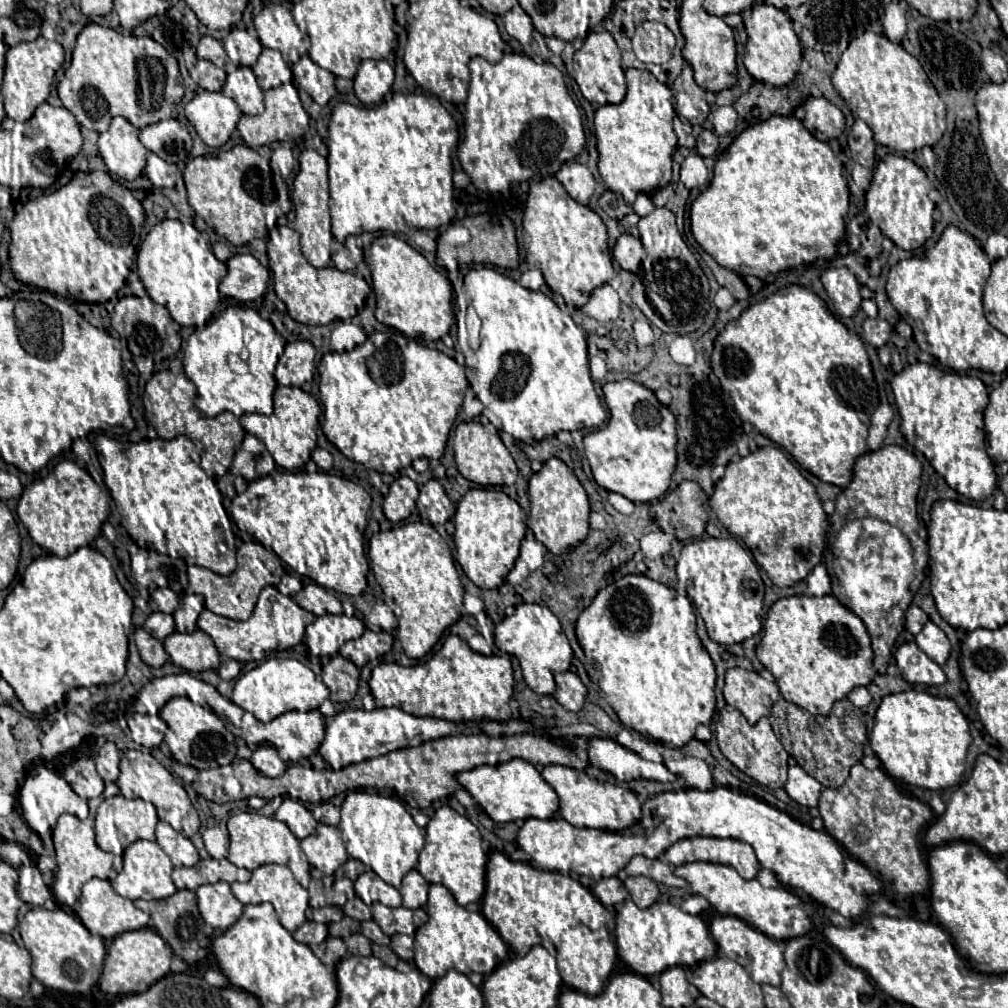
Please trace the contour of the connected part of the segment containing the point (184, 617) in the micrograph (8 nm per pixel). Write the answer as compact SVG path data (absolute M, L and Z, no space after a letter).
M183 593L179 599L179 607L173 613L175 629L179 633L191 633L197 629L197 617L204 609L204 598L201 595Z

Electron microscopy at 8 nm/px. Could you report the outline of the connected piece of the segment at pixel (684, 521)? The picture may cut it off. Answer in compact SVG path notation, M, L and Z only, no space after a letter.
M683 481L675 491L651 503L651 519L669 535L683 541L701 537L707 525L703 491L695 481Z

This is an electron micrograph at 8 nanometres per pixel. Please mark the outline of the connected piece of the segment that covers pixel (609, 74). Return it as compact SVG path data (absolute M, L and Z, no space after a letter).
M591 31L583 47L575 51L575 81L587 101L593 105L621 103L625 97L625 75L621 69L621 51L609 31Z

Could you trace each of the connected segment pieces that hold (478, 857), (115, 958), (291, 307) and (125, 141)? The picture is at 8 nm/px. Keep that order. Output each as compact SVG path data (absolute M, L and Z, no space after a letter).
M441 807L431 817L429 825L425 827L425 847L419 853L419 867L417 871L429 883L445 885L459 905L467 905L471 901L479 901L485 891L485 863L487 855L481 849L481 833L479 829L463 815L459 815L451 807Z
M135 929L123 935L117 935L107 949L105 969L99 979L99 987L111 995L143 993L169 973L171 957L173 957L171 947L153 929Z
M275 226L269 231L267 239L269 269L274 279L274 290L287 305L289 315L307 325L329 325L335 319L351 319L365 305L365 297L371 293L371 287L364 279L353 273L339 271L335 267L317 269L307 263L299 247L299 233L288 226Z
M125 117L111 119L109 129L99 135L97 147L109 173L127 181L133 181L143 173L147 149L139 141L139 129Z

